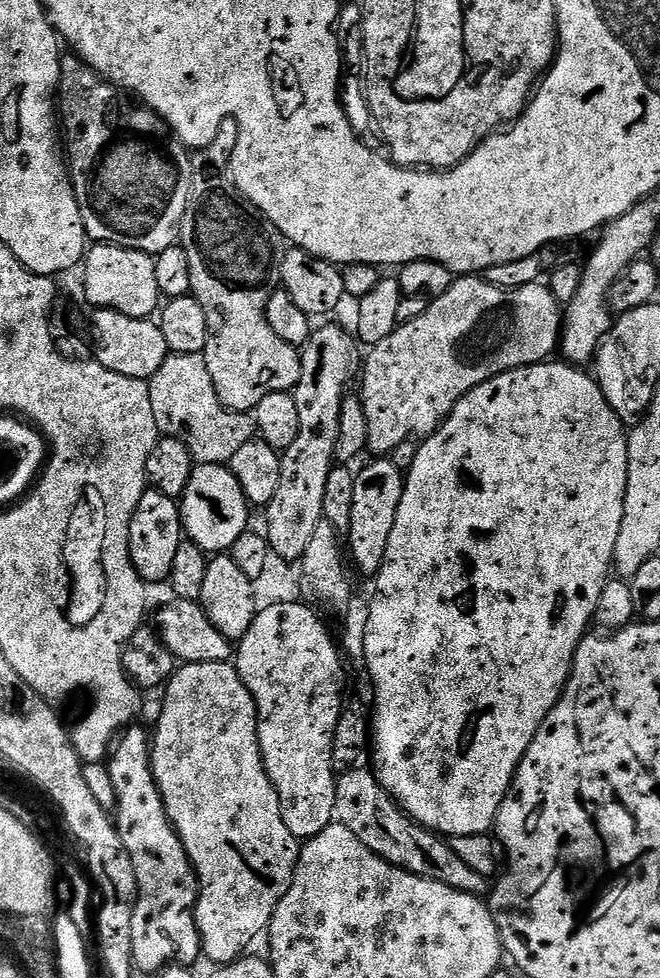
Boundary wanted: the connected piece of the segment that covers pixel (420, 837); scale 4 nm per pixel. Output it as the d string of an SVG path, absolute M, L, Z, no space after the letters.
M349 767L341 771L344 772L341 776L339 773L335 777L335 819L344 824L346 830L350 830L350 834L354 834L358 842L362 842L362 846L366 846L375 856L381 856L386 862L405 868L415 876L437 880L454 890L483 897L490 888L489 877L477 874L474 870L470 870L470 866L459 861L449 843L417 824L411 816L402 811L400 805L378 783L375 771L360 767Z

